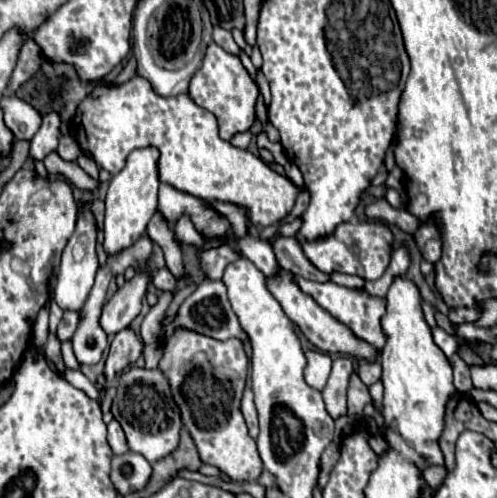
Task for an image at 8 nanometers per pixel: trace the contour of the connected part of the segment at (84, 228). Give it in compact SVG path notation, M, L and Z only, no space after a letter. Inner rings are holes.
M83 206L79 210L79 218L77 218L77 228L75 228L75 234L71 236L71 240L67 242L67 248L63 252L63 258L61 258L61 266L59 266L59 272L57 272L57 284L55 284L55 302L61 310L81 310L89 292L91 292L91 286L93 286L93 280L95 280L95 274L97 274L97 256L95 256L95 236L97 236L97 228L95 228L95 218L89 210L89 206Z

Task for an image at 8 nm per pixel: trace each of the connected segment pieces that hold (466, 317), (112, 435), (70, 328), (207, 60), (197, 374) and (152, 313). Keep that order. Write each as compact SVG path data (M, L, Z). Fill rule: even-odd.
M473 306L473 308L457 308L457 310L451 310L449 312L449 320L453 324L461 324L461 322L473 322L479 318L479 310L481 306Z
M111 420L107 424L109 428L109 434L107 434L107 440L109 440L109 446L113 450L113 454L125 454L129 448L127 448L127 440L125 434L123 434L123 428L117 420Z
M65 312L59 326L57 326L57 332L55 336L59 338L59 342L67 342L73 338L73 332L77 328L77 322L81 318L81 312Z
M211 42L207 46L201 68L193 74L193 78L189 82L189 96L193 98L195 104L199 104L201 108L215 114L215 118L219 122L219 136L223 140L231 140L233 134L247 132L251 128L251 124L255 122L257 94L259 94L259 90L253 84L253 80L249 78L241 60L237 56L225 52L215 42Z
M177 328L163 340L159 370L171 384L171 394L181 410L183 426L189 430L203 464L217 466L235 482L257 480L263 464L241 414L241 398L249 370L243 342L239 338L219 342L205 334Z
M159 292L159 302L149 310L149 314L145 316L143 324L141 324L141 340L143 344L153 344L159 340L161 334L161 318L165 314L165 310L169 308L173 300L173 292Z

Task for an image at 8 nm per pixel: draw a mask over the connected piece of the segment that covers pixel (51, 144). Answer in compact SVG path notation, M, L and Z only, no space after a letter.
M47 114L43 118L39 132L31 138L29 158L31 160L43 160L49 152L57 150L57 142L59 142L59 116Z

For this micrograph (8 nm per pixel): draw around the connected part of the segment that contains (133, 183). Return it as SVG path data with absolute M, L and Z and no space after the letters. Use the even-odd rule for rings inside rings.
M155 148L133 150L127 158L127 166L119 174L115 174L109 182L105 198L105 228L103 228L105 232L103 250L109 256L119 254L127 246L133 246L145 234L147 222L157 212L157 188L159 188L157 158L159 154Z

